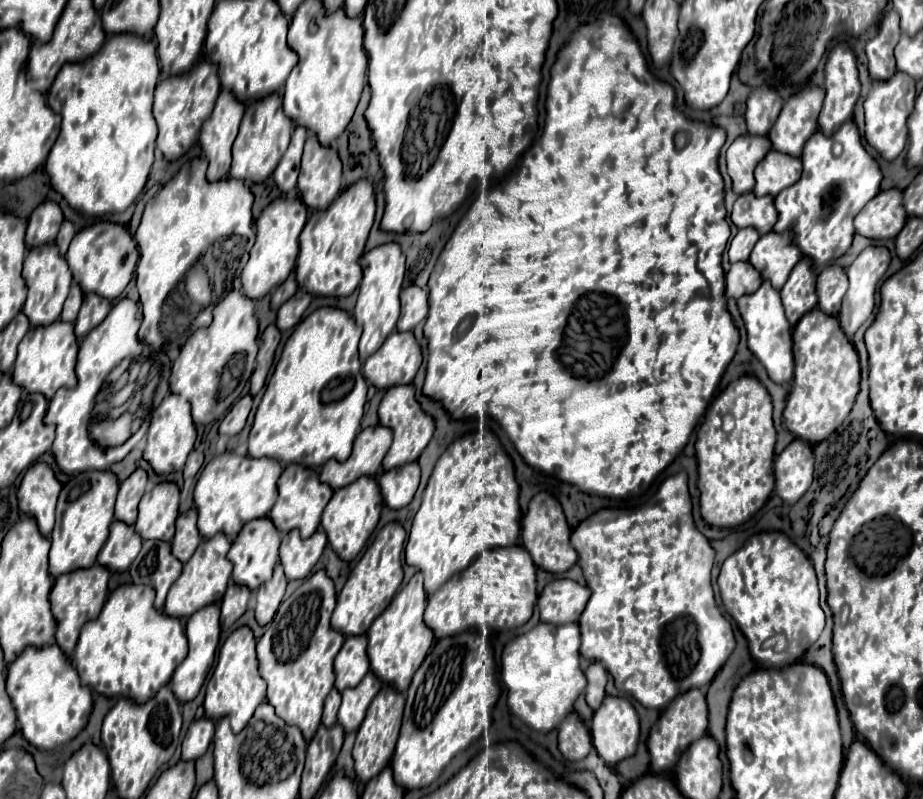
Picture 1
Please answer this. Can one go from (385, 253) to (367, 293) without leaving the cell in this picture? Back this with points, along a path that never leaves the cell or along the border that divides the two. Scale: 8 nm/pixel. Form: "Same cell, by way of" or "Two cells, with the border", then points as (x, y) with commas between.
Same cell, by way of (365, 290)

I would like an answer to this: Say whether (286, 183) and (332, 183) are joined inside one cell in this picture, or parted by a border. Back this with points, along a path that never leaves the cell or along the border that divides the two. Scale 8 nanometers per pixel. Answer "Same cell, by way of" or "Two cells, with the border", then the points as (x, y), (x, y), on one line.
Two cells, with the border (296, 192), (297, 179), (300, 171), (304, 142), (307, 138), (307, 131)

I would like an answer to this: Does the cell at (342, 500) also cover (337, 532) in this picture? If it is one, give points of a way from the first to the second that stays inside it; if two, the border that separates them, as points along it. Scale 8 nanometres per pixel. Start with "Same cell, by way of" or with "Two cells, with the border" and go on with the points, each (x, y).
Same cell, by way of (342, 516)

